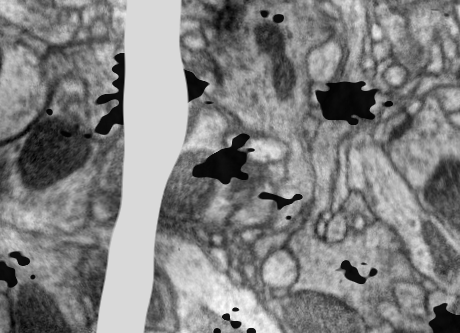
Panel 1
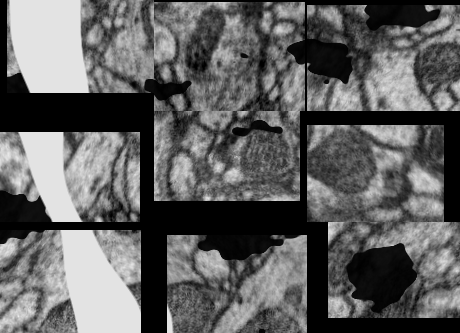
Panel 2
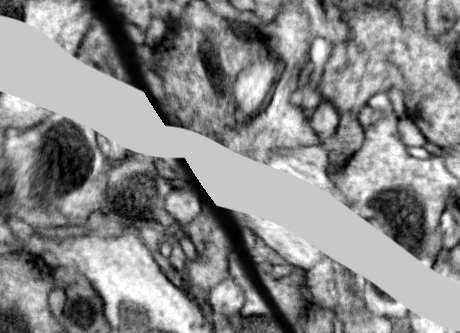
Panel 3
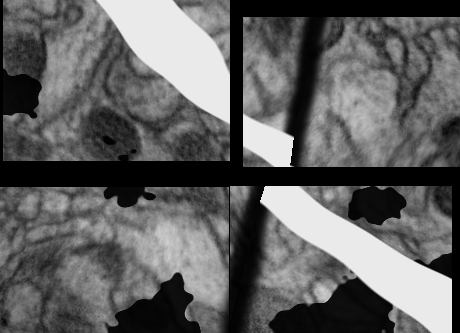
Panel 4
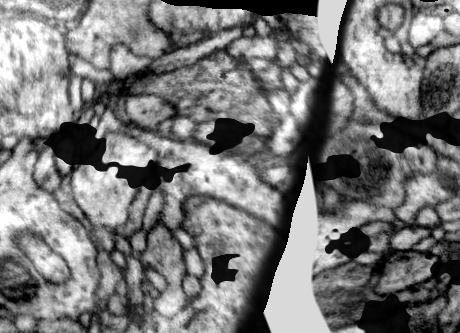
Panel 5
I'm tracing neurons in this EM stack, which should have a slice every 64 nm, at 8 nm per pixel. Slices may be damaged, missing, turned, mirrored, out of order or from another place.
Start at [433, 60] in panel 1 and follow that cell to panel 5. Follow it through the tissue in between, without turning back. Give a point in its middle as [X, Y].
[19, 204]

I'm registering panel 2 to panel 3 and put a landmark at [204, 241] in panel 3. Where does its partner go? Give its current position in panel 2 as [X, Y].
[196, 183]

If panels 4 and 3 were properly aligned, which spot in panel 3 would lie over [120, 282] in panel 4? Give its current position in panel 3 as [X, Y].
[54, 285]

